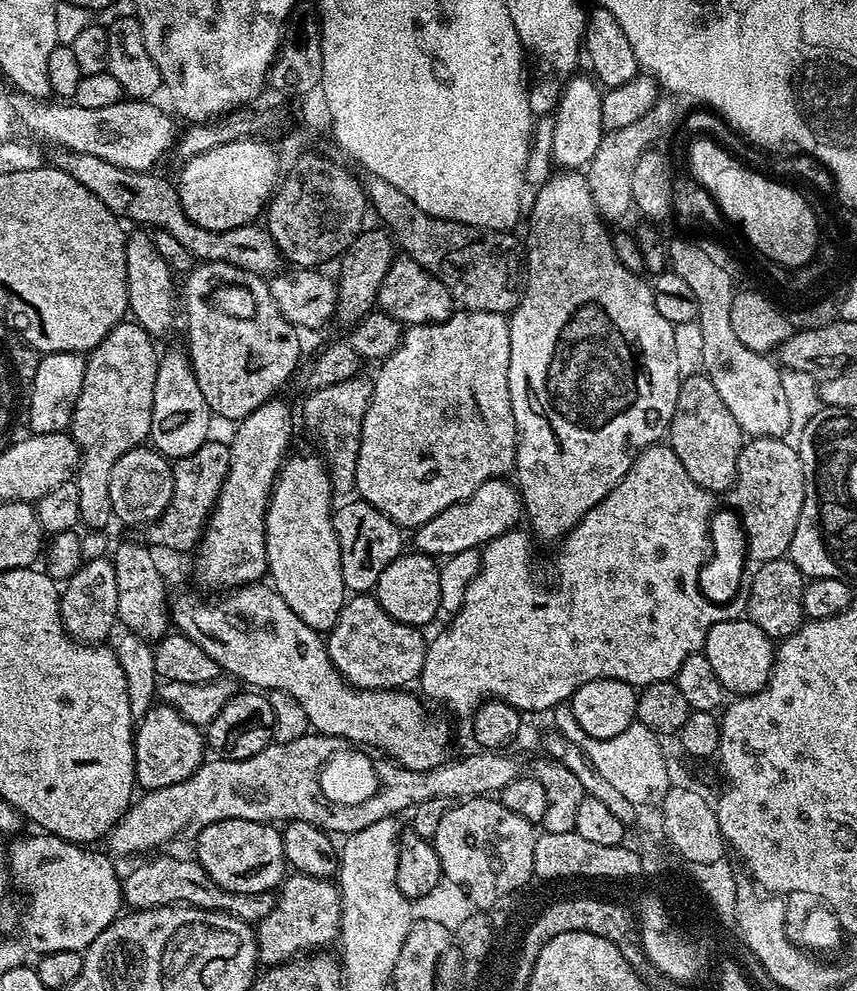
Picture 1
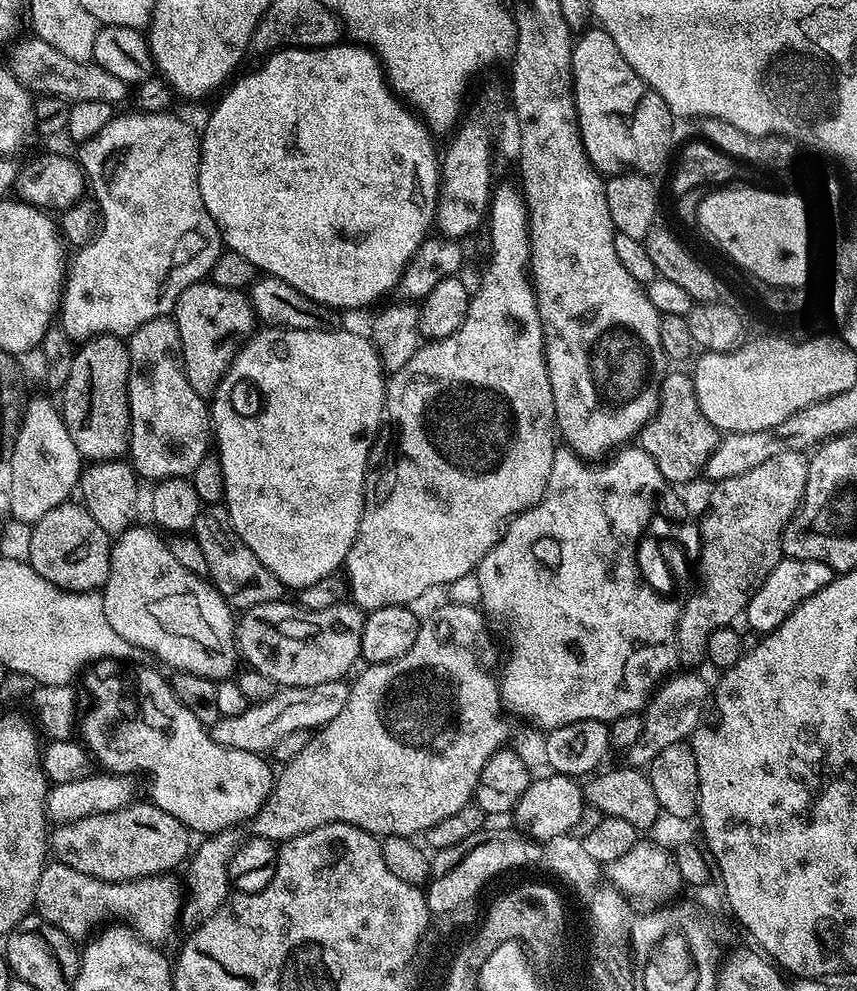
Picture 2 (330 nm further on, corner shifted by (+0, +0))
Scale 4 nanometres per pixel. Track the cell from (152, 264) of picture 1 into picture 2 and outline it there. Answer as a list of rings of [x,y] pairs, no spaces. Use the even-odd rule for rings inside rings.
[[[168,316],[154,318],[141,328],[135,328],[126,343],[130,354],[130,463],[137,477],[145,481],[191,477],[198,462],[209,453],[214,433],[209,405],[205,397],[190,386],[184,373],[176,321]]]

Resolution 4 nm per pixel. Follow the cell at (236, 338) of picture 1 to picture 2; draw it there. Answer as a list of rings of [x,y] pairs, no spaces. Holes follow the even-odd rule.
[[[211,282],[191,284],[189,288],[182,290],[182,294],[178,298],[174,319],[180,335],[180,358],[186,378],[190,382],[190,386],[194,386],[196,393],[205,398],[211,397],[215,393],[216,387],[219,386],[220,380],[228,373],[232,359],[240,353],[240,349],[253,335],[252,323],[257,323],[258,317],[252,309],[252,301],[238,288],[227,288]]]

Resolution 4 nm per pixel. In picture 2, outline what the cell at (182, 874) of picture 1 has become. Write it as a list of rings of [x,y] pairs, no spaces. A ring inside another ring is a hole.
[[[48,862],[38,878],[34,908],[43,920],[50,922],[50,926],[58,926],[58,930],[76,942],[91,937],[97,929],[109,923],[108,916],[113,916],[116,919],[113,921],[131,928],[148,944],[164,946],[171,938],[176,923],[179,925],[182,920],[182,884],[174,877],[163,874],[127,880],[121,884],[106,884],[65,864]]]

